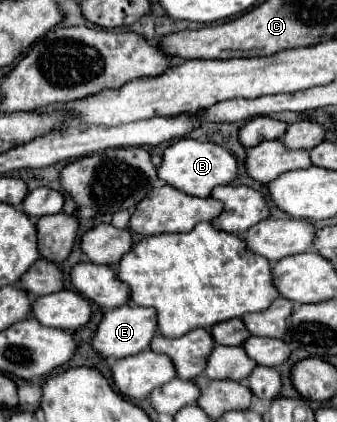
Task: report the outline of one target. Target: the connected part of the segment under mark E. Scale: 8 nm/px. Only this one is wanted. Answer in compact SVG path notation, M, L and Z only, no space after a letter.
M122 305L118 309L104 313L104 317L98 325L98 331L92 339L92 347L108 359L122 359L122 357L136 355L136 353L148 349L154 335L158 335L158 317L152 307Z

